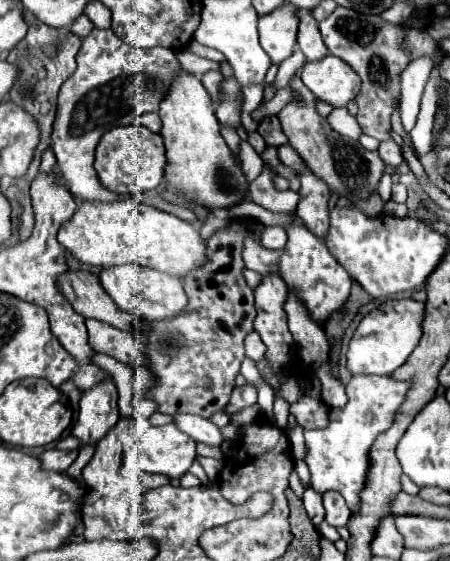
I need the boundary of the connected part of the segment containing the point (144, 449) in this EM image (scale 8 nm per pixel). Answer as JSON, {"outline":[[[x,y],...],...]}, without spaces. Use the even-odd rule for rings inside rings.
{"outline":[[[152,426],[140,438],[138,462],[144,472],[180,478],[196,458],[196,442],[178,430],[178,426]]]}

